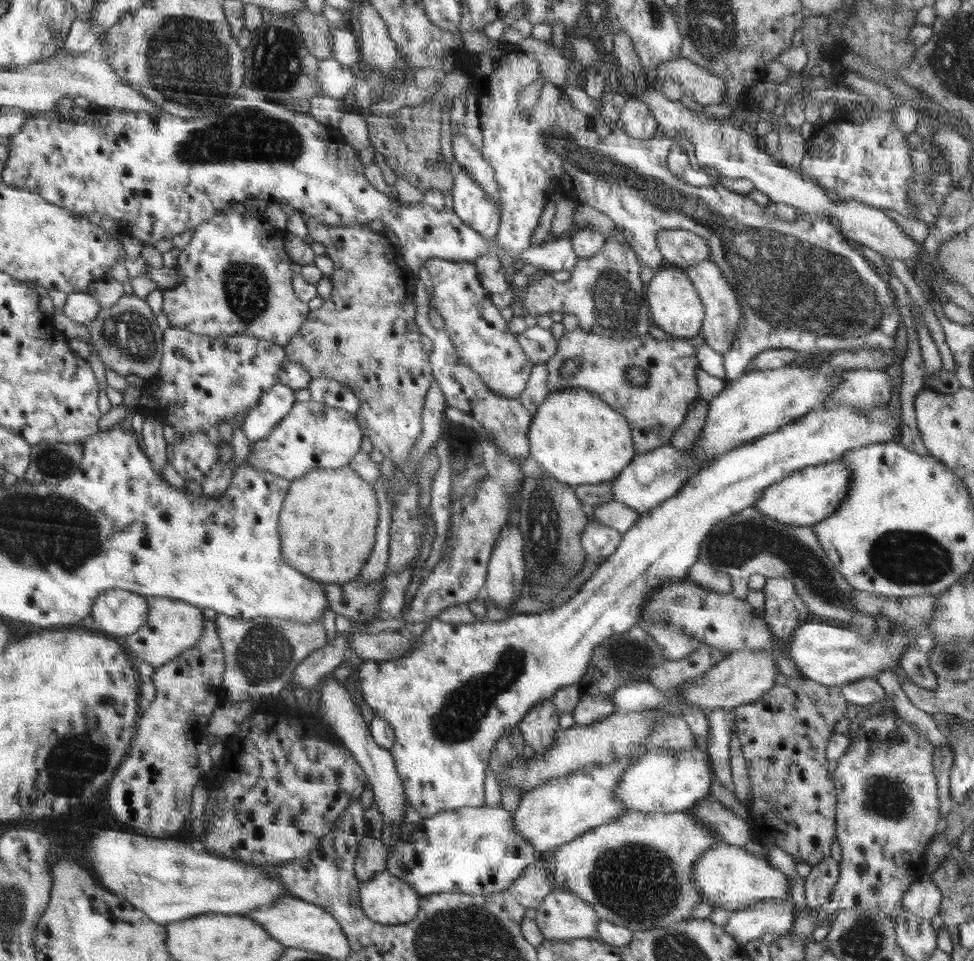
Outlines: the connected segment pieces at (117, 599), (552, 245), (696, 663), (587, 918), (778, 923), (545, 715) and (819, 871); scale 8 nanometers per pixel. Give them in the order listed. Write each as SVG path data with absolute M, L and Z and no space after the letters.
M110 589L96 597L91 608L93 630L125 638L147 625L150 599L124 589Z
M563 237L547 239L540 245L529 246L519 254L517 260L523 260L525 264L537 266L546 271L569 271L579 260L579 257L572 248L570 239Z
M710 645L700 646L700 649L696 649L682 660L665 661L660 667L656 667L652 673L648 673L648 682L656 689L668 693L685 680L704 676L729 654L726 650L718 650Z
M552 890L536 908L533 919L549 941L594 937L599 920L588 902L570 890Z
M786 899L758 901L752 908L730 913L724 930L745 945L766 932L786 935L794 924L794 903Z
M546 700L546 702L538 702L538 706L519 722L517 727L521 730L525 744L532 747L534 755L543 755L555 744L555 734L560 730L559 715L554 704L550 700Z
M830 856L815 864L804 878L806 904L814 914L820 910L820 906L829 903L838 877L839 863Z

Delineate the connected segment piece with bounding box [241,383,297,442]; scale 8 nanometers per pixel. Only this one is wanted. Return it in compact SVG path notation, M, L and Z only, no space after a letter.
M276 383L264 398L260 397L257 405L251 406L243 416L241 426L243 434L251 442L268 438L276 425L291 412L295 406L294 389Z

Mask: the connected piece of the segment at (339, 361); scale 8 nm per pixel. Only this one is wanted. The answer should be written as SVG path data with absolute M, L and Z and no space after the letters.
M306 218L308 235L314 241L323 243L326 255L334 263L335 273L330 277L334 290L322 306L307 314L307 320L283 347L287 362L302 365L313 379L333 378L352 390L359 400L359 411L355 418L364 430L364 436L372 442L386 460L392 460L393 472L405 470L412 448L416 445L423 426L420 414L426 392L432 384L432 366L428 364L428 354L422 350L420 332L414 324L414 286L415 276L406 274L406 266L400 256L386 256L392 248L382 236L365 225L331 226L324 225L314 218Z

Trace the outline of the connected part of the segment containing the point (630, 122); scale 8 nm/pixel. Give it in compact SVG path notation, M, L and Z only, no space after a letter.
M627 98L619 112L618 128L626 130L632 138L649 139L660 130L657 120L645 102Z

